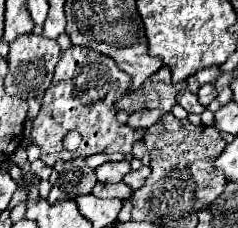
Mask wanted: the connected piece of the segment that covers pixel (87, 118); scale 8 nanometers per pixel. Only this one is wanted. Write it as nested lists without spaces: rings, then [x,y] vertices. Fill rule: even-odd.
[[[71,45],[67,51],[61,51],[61,59],[55,67],[55,77],[53,77],[53,83],[49,85],[49,89],[45,91],[43,95],[43,105],[41,105],[41,111],[39,115],[33,119],[33,129],[31,129],[31,141],[41,149],[41,161],[45,161],[47,165],[53,167],[53,163],[63,157],[63,139],[69,131],[79,131],[81,135],[81,145],[75,153],[71,153],[71,157],[87,157],[87,155],[95,155],[95,153],[123,153],[127,155],[133,147],[135,141],[141,141],[145,137],[145,129],[131,129],[129,125],[119,125],[115,115],[117,115],[117,109],[115,109],[115,101],[119,97],[123,97],[131,87],[131,77],[121,71],[117,67],[117,63],[99,53],[99,51],[93,51],[89,47],[77,47],[77,45]]]

